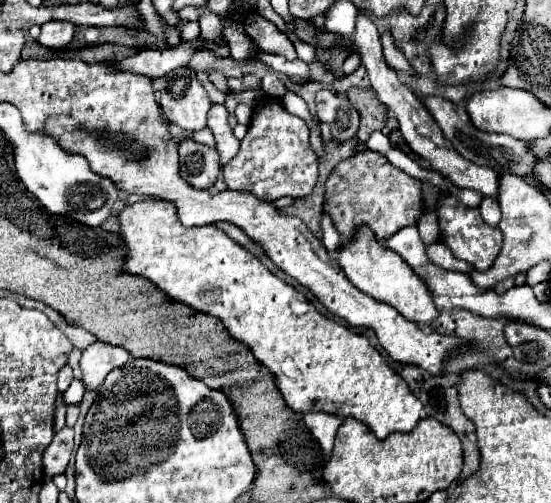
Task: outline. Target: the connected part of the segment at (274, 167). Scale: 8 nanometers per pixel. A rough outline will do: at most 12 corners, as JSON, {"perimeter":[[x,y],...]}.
{"perimeter":[[279,98],[253,108],[229,190],[265,202],[309,196],[317,156]]}

